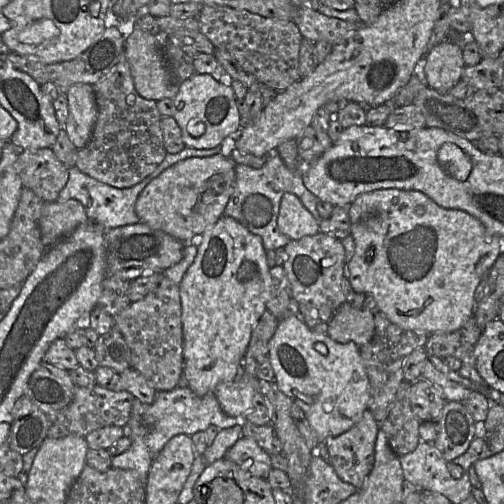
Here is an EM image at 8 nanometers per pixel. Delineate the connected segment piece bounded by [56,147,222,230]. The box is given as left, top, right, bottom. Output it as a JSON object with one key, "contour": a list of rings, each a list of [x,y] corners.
{"contour":[[[185,147],[177,154],[166,154],[164,160],[158,165],[158,167],[144,178],[140,183],[129,188],[115,188],[105,183],[82,173],[77,167],[72,167],[68,170],[68,181],[65,187],[59,193],[56,201],[65,202],[70,199],[79,201],[85,208],[86,215],[89,221],[92,221],[106,230],[115,227],[133,225],[140,222],[136,212],[135,203],[143,191],[143,189],[158,175],[160,175],[165,169],[172,165],[189,158],[204,158],[211,157],[216,154],[222,154],[220,147],[212,149],[194,149]]]}

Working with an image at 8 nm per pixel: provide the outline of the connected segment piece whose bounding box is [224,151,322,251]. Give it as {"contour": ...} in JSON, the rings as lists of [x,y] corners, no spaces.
{"contour":[[[276,151],[267,155],[265,164],[259,169],[235,164],[235,174],[234,191],[226,205],[224,215],[232,217],[252,234],[261,237],[266,251],[276,251],[278,248],[284,248],[290,241],[278,227],[280,202],[285,193],[296,195],[319,225],[322,219],[317,211],[319,199],[305,187],[303,174],[298,170],[289,170]]]}

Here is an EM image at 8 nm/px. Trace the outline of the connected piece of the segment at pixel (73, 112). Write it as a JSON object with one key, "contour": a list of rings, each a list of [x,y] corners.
{"contour":[[[74,84],[65,94],[68,100],[68,119],[63,127],[77,149],[84,148],[92,135],[97,118],[93,85]]]}

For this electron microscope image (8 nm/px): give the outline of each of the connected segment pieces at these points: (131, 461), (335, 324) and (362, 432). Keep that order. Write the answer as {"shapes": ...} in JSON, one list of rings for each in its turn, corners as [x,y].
{"shapes":[[[[177,386],[170,391],[157,391],[154,401],[150,404],[134,398],[130,418],[123,426],[124,436],[130,438],[131,445],[121,454],[111,456],[111,466],[134,470],[146,481],[153,460],[172,437],[178,434],[191,436],[196,432],[205,431],[210,425],[215,425],[220,431],[202,455],[209,465],[224,458],[227,451],[242,436],[241,422],[242,418],[224,413],[213,393],[198,396],[187,386]]],[[[345,301],[328,322],[327,335],[338,343],[354,342],[363,346],[372,339],[374,331],[374,312],[354,308]]],[[[367,409],[349,430],[324,441],[337,476],[357,490],[363,487],[373,468],[378,431],[379,423]]]]}

